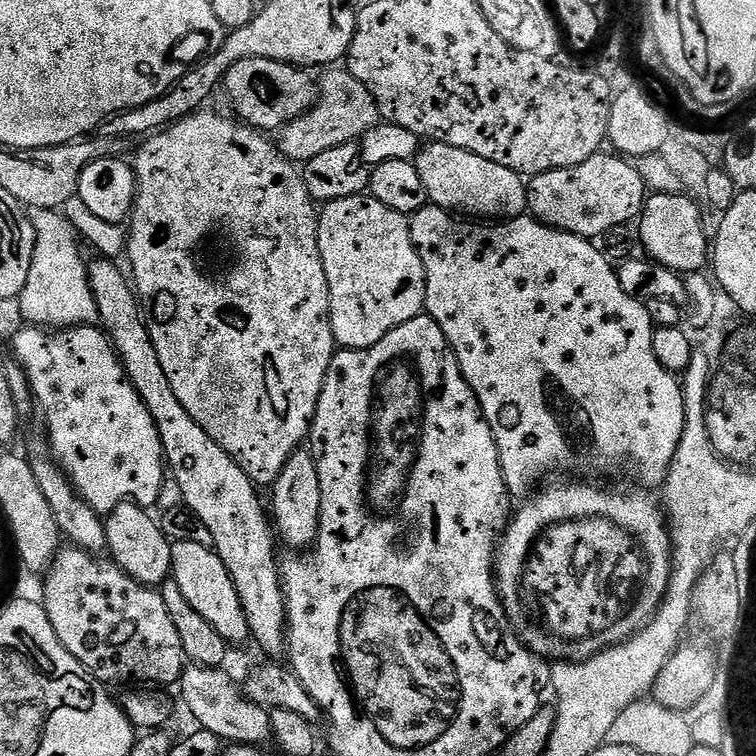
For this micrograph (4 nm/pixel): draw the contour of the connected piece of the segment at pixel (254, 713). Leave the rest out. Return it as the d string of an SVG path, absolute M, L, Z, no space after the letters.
M199 666L185 667L184 673L178 681L180 688L180 700L188 708L190 714L201 723L203 731L214 734L221 742L229 745L253 745L264 746L268 739L273 739L273 723L269 709L252 703L251 700L242 695L242 688L227 676L227 671L219 668L201 668Z

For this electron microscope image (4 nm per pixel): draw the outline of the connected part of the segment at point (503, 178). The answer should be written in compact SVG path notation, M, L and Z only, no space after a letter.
M428 142L417 152L414 163L422 178L422 186L426 186L429 201L435 207L484 222L517 220L528 212L525 177L514 170L506 170L506 166L498 166L498 162L490 162L490 158L478 158L478 154L458 150L458 146Z

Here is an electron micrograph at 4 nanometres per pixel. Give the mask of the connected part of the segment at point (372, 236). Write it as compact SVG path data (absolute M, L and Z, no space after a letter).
M371 194L327 201L319 209L316 221L318 250L326 270L326 282L332 311L332 333L341 349L369 348L390 330L410 322L425 311L426 278L418 250L412 241L409 217L382 206Z

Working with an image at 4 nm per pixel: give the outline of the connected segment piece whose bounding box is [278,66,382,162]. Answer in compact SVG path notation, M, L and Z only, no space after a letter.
M340 66L325 72L328 73L318 80L316 105L279 133L278 147L293 162L307 162L318 158L318 154L326 154L326 150L356 144L371 128L381 123L382 117L370 90L366 90L352 72Z

